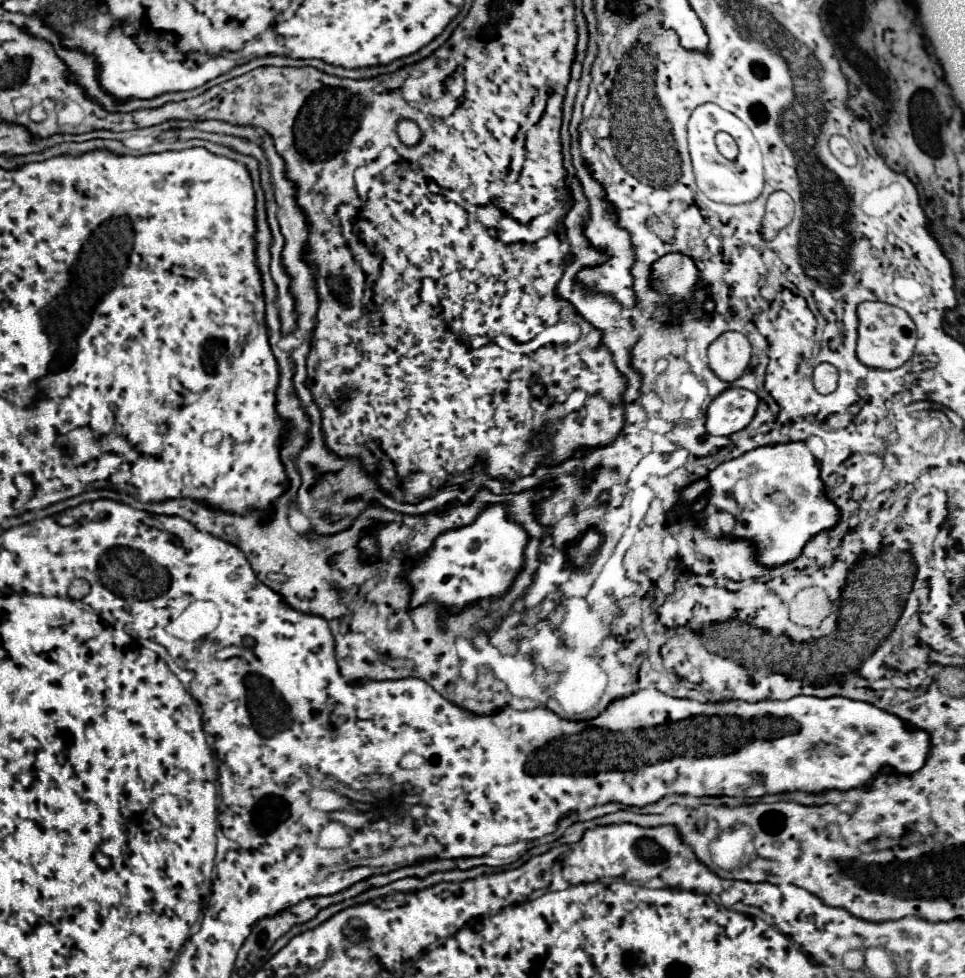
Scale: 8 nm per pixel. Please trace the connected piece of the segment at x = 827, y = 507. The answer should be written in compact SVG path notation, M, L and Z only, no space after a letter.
M800 442L778 444L776 448L750 450L744 456L720 464L706 478L710 486L704 484L702 480L702 484L694 484L694 492L696 496L700 496L700 492L712 490L714 498L720 498L722 504L728 504L728 512L736 518L736 526L732 534L752 540L756 544L760 562L764 566L778 566L778 564L786 564L788 560L794 560L814 534L818 534L824 528L832 528L840 518L838 508L826 498L826 490L818 474L820 474L818 462L812 456L812 452L806 448L806 444Z

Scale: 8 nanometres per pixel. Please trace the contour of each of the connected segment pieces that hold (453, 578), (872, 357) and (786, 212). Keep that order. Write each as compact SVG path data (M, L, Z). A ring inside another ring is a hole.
M504 504L488 506L470 526L438 536L420 564L412 568L408 576L414 588L410 596L412 608L416 608L416 604L438 602L444 608L450 608L450 612L460 612L474 600L488 602L502 596L524 564L526 542L528 536L522 526L506 518ZM444 576L448 576L448 582L444 582Z
M862 302L858 304L856 314L858 314L856 356L864 364L868 364L870 368L892 370L892 368L900 368L914 354L916 326L904 310L892 308L890 304L884 302Z
M786 192L770 194L766 202L766 214L760 226L760 236L764 240L772 240L778 234L778 230L792 222L792 218L794 218L792 198Z

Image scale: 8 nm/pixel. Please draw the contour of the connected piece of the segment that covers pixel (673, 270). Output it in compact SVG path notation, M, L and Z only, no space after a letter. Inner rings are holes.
M666 254L654 264L652 286L672 298L676 314L684 310L686 300L692 298L692 290L698 284L698 272L694 260L684 254Z

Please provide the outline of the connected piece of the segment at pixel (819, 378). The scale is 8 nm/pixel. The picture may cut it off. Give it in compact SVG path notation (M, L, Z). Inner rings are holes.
M818 364L814 368L814 386L820 394L830 394L837 388L838 370L832 364Z

